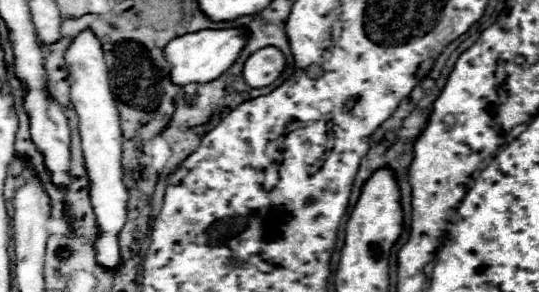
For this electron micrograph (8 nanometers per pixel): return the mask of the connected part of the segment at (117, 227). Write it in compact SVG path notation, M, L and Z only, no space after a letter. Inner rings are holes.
M82 31L78 37L74 37L72 45L66 51L66 67L70 77L70 99L72 107L78 113L80 119L80 137L82 137L82 151L84 151L84 163L86 173L90 181L90 203L96 215L96 227L98 235L94 241L96 249L96 263L104 269L120 269L124 259L118 245L118 233L122 231L128 215L128 189L122 181L124 167L122 167L122 131L118 121L118 109L116 101L110 91L110 79L108 79L108 67L104 61L104 53L100 47L100 41L94 37L92 31Z

